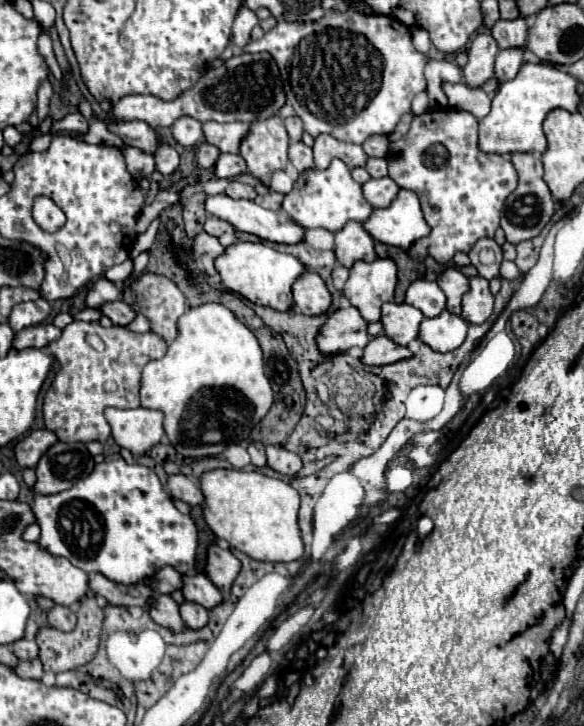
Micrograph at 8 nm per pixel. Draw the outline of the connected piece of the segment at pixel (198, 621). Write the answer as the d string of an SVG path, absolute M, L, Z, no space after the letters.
M183 602L179 608L181 608L181 618L185 620L189 628L201 630L209 624L209 612L203 606L193 604L193 602Z

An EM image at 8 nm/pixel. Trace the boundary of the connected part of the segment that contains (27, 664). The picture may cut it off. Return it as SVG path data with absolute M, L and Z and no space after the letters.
M39 658L19 662L19 664L17 664L17 668L15 668L15 674L17 674L17 676L21 676L21 678L41 680L41 676L43 676L43 664L41 664L41 660L39 660Z

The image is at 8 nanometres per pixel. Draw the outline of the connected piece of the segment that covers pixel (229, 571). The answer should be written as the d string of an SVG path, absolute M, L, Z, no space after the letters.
M213 544L207 552L207 576L209 580L229 596L235 578L241 572L241 562L231 554L231 550Z

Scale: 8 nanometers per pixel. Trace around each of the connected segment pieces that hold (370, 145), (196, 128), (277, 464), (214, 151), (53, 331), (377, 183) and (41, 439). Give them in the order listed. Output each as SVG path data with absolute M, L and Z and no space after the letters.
M369 136L363 144L363 150L369 156L387 156L387 148L389 148L389 138L387 136Z
M191 116L179 118L171 126L171 130L173 130L173 138L181 146L197 146L203 140L203 124Z
M267 446L267 464L279 472L279 474L287 474L287 476L295 476L303 462L297 454L285 450L283 446Z
M207 142L199 144L199 148L197 148L197 164L199 164L199 168L213 168L219 154L221 154L219 148L215 148L213 144L207 144Z
M39 324L39 326L31 326L25 328L21 332L17 332L13 348L17 350L25 350L25 348L45 348L51 340L57 340L61 336L61 330L53 324Z
M371 178L363 184L363 194L373 208L387 208L399 192L399 186L391 178Z
M33 430L29 436L25 436L17 446L15 446L15 458L17 464L23 468L35 468L43 452L51 448L51 444L57 442L57 436L51 430Z

